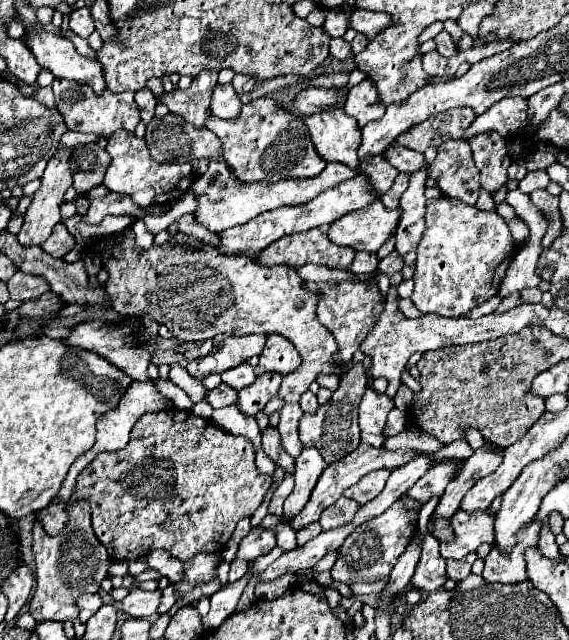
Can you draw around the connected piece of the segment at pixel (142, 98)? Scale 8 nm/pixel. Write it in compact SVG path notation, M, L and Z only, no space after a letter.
M144 88L144 90L136 92L134 100L136 100L136 106L138 106L138 110L140 110L142 122L152 120L152 116L154 116L154 106L156 106L156 102L158 102L156 96L154 96L148 88Z

